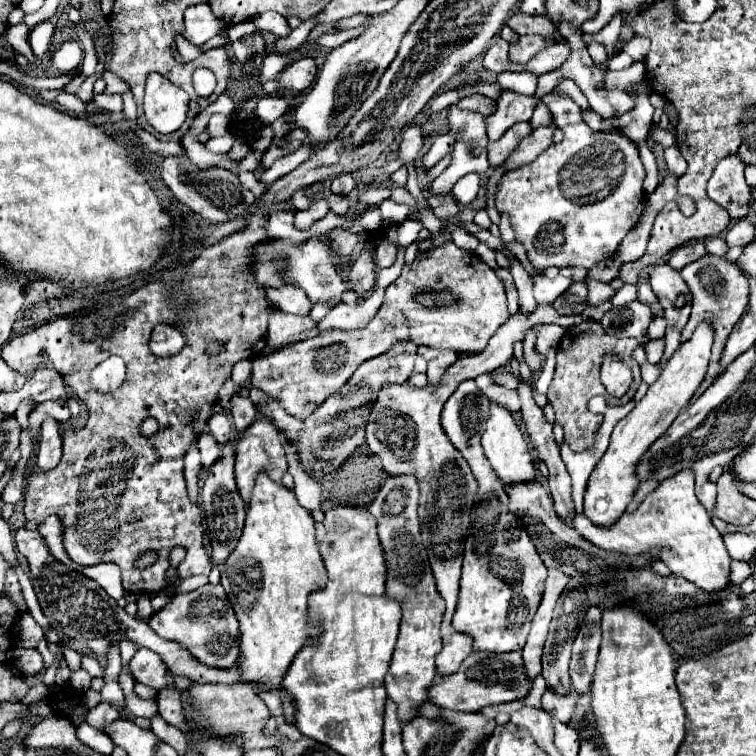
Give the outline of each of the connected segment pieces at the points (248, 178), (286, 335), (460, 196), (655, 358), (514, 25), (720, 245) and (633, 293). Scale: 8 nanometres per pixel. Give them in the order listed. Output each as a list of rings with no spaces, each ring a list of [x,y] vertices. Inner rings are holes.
[[[245,172],[244,174],[238,175],[241,185],[253,192],[256,198],[260,198],[267,190],[268,186],[264,186],[259,182],[252,172]]]
[[[277,310],[269,314],[268,322],[267,344],[273,348],[279,348],[289,340],[303,340],[317,334],[317,332],[311,332],[315,322],[309,316],[295,316],[295,314]]]
[[[469,174],[465,178],[461,178],[461,182],[457,182],[457,186],[453,186],[453,196],[459,202],[459,206],[467,206],[475,200],[477,192],[479,192],[479,176],[477,174]]]
[[[649,340],[645,344],[645,352],[647,352],[647,360],[653,364],[659,364],[661,356],[663,356],[663,340]]]
[[[515,12],[507,20],[507,26],[517,34],[539,34],[539,36],[551,36],[555,28],[547,16],[531,16],[521,12]]]
[[[717,236],[717,238],[707,238],[705,240],[705,248],[709,254],[719,254],[723,256],[727,252],[727,244],[723,240],[723,236]]]
[[[623,284],[623,288],[619,288],[619,290],[613,294],[611,302],[613,302],[613,306],[619,306],[619,304],[631,302],[631,300],[635,300],[635,298],[637,298],[637,288],[635,288],[635,284]]]

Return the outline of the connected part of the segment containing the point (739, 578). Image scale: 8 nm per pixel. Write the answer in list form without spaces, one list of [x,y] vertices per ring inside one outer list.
[[[731,562],[731,584],[741,584],[745,578],[751,576],[751,566],[747,562]]]

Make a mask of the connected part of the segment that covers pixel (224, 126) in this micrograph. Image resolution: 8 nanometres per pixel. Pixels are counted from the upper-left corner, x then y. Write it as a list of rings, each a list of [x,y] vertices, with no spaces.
[[[213,114],[209,118],[209,124],[207,124],[205,130],[209,132],[211,138],[219,138],[219,136],[227,134],[229,132],[229,116],[225,116],[225,114]]]

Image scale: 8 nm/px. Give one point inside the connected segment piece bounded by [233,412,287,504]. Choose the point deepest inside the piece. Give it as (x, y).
(258, 448)

